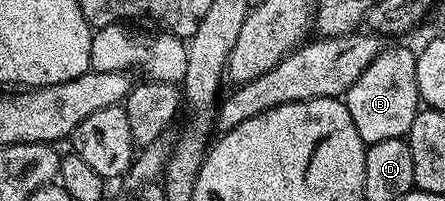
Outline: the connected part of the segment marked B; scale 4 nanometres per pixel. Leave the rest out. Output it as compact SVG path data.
M384 46L369 69L365 69L347 91L345 102L349 117L353 117L353 125L357 125L363 144L402 139L411 134L415 116L421 110L415 56L416 52L407 47Z

